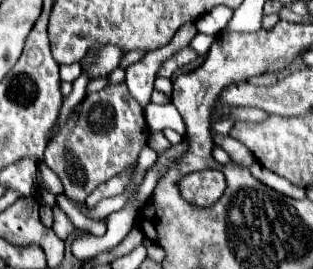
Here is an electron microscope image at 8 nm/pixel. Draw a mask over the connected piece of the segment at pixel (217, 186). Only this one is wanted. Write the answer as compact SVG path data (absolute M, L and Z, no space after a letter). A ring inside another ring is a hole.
M208 169L184 176L179 183L179 193L191 205L209 207L215 201L219 201L226 186L221 171Z

